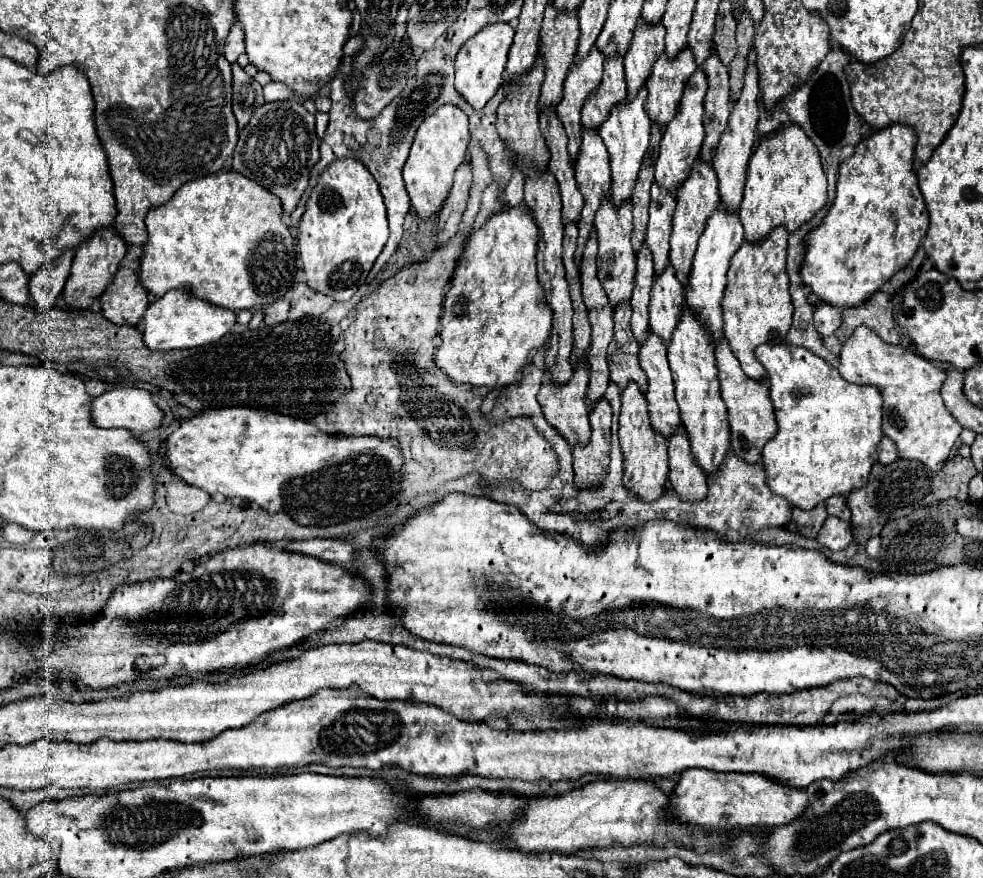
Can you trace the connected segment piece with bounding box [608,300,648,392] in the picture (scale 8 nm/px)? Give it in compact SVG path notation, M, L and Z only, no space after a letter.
M626 300L614 308L614 338L608 348L610 378L620 390L624 390L630 380L636 382L642 392L648 388L646 374L638 364L638 350L640 344L630 330L630 302Z

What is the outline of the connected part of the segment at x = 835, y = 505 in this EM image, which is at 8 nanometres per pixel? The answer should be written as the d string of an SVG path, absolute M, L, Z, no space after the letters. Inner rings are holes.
M832 496L826 500L826 510L830 516L850 520L850 510L846 508L846 498L844 496Z

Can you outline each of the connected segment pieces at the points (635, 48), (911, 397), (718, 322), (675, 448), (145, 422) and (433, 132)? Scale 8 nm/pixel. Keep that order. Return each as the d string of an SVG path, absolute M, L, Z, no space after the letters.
M640 18L636 22L636 30L632 36L632 42L628 46L628 52L624 56L624 72L626 72L626 84L628 84L628 96L632 98L644 84L650 74L650 68L654 60L664 50L664 24L642 24Z
M856 328L856 332L846 340L846 344L840 350L840 364L838 364L840 376L850 382L850 384L872 384L880 390L884 406L882 406L882 432L888 436L898 450L900 458L906 460L918 460L926 464L930 470L940 470L946 460L958 454L960 448L960 432L962 426L952 418L952 414L946 410L942 398L940 398L940 386L944 382L944 370L934 366L930 360L902 348L902 346L892 346L880 340L870 328Z
M724 202L718 204L718 208L712 212L708 218L708 224L698 240L692 272L690 272L690 288L688 288L688 304L692 304L694 312L698 312L700 320L708 324L708 330L712 334L712 342L722 336L722 292L726 286L726 272L728 272L728 262L732 254L740 248L744 242L744 230L738 218L738 212L728 208Z
M680 424L676 432L668 438L668 458L670 458L670 486L684 500L700 500L706 496L706 472L696 464L692 456L692 446L684 426Z
M118 388L94 400L92 420L100 428L124 428L134 434L144 434L162 426L164 412L156 406L148 390Z
M454 104L440 106L434 114L426 116L424 122L418 126L410 156L404 164L404 184L412 202L412 208L418 212L420 218L428 218L442 208L444 198L452 188L452 178L456 168L466 158L466 144L470 142L468 132L468 116Z

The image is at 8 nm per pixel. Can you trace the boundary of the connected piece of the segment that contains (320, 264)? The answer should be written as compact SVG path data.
M340 158L334 164L330 164L318 178L320 180L310 194L306 212L300 222L300 238L298 238L300 260L302 260L306 284L314 292L326 294L338 302L346 302L356 294L360 284L364 284L374 260L378 258L378 254L382 252L382 248L388 240L386 208L384 208L376 180L372 178L372 174L364 168L364 164L360 160Z

